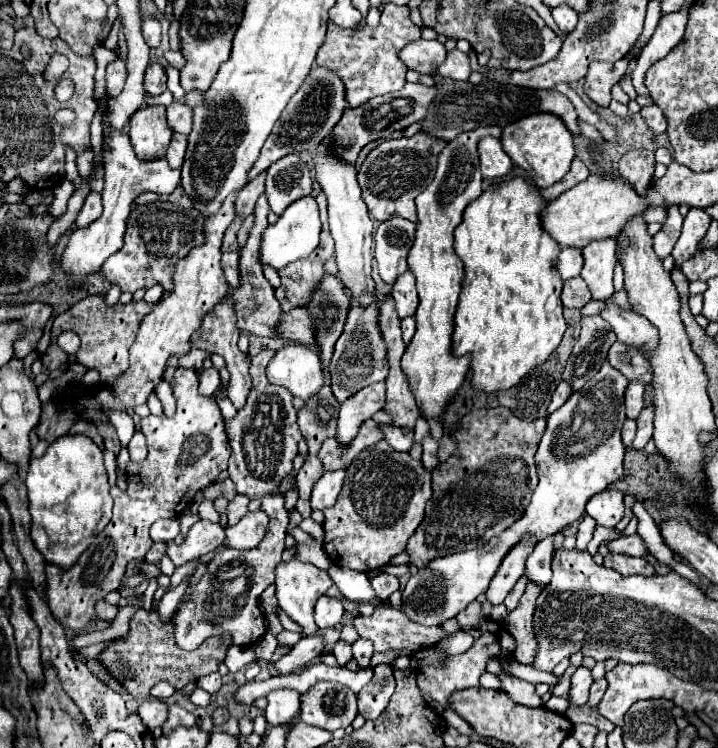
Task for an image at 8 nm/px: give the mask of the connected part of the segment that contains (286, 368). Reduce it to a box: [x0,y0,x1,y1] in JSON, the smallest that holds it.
[267,344,325,400]

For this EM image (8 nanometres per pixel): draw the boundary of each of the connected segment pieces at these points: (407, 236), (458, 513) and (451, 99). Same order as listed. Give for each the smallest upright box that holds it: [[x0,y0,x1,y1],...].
[[375,218,417,284],[407,406,545,568],[421,76,579,140]]

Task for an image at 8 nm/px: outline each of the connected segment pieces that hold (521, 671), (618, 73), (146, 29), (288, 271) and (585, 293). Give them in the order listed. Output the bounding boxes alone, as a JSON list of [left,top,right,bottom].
[[500,658,559,687],[585,58,629,106],[143,18,161,48],[275,192,335,312],[561,276,591,308]]

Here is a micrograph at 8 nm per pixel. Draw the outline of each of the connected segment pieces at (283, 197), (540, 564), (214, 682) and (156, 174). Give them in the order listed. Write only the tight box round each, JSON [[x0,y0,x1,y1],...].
[[265,154,313,216],[525,536,555,586],[197,671,222,695],[63,124,181,282]]

